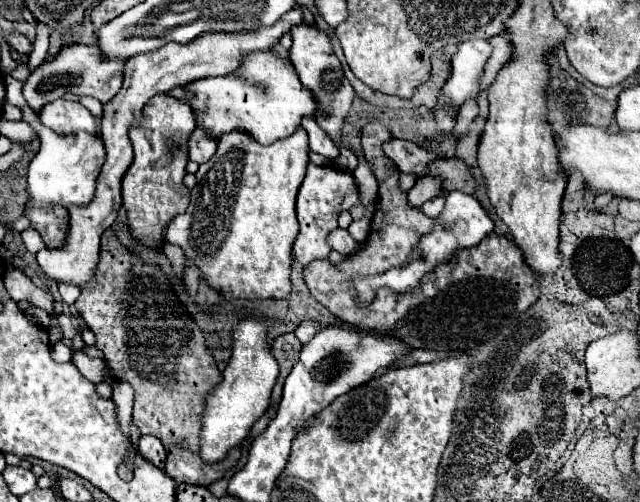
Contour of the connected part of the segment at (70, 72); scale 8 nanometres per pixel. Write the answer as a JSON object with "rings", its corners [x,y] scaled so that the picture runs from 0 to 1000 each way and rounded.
{"rings":[[[117,86],[111,94],[95,98],[92,110],[86,110],[80,122],[61,129],[39,161],[36,189],[55,225],[61,225],[67,209],[86,201],[89,193],[98,193],[102,185],[139,189],[155,197],[158,205],[167,205],[189,177],[192,133],[195,133],[195,118],[167,118],[158,106],[158,98],[152,98],[152,90]]]}

